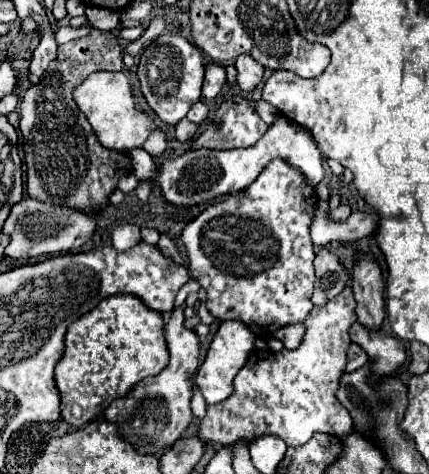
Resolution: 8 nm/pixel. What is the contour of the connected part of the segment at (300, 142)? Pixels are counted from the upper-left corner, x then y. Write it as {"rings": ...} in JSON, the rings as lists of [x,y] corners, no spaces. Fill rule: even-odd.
{"rings":[[[278,117],[276,123],[268,127],[268,131],[260,137],[260,141],[252,147],[238,147],[238,149],[226,149],[226,151],[214,151],[214,149],[190,149],[184,155],[176,159],[164,159],[154,161],[143,148],[135,148],[126,153],[132,165],[132,171],[140,179],[152,179],[160,185],[162,195],[172,205],[198,205],[202,201],[210,201],[228,193],[238,193],[246,189],[260,171],[276,157],[288,161],[296,169],[302,171],[302,175],[316,187],[324,179],[324,165],[322,165],[322,153],[316,147],[312,135],[304,131],[304,127],[292,123],[292,119]]]}

